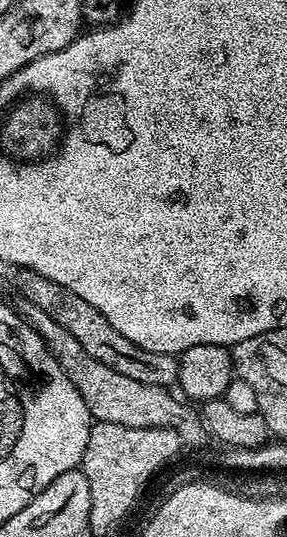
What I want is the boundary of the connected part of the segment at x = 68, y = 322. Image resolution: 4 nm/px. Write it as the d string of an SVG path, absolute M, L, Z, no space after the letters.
M22 269L17 272L17 275L19 291L17 294L32 305L44 309L44 313L48 313L48 317L52 317L60 325L68 329L76 337L76 341L83 345L84 351L89 356L95 357L102 364L116 369L117 372L122 373L124 376L133 377L136 381L144 381L145 384L170 387L177 382L177 356L150 353L140 349L139 346L132 344L132 341L122 334L116 333L116 329L109 325L107 319L100 312L92 309L92 305L88 305L88 301L76 297L71 291L65 291L60 285L42 278L36 272Z

